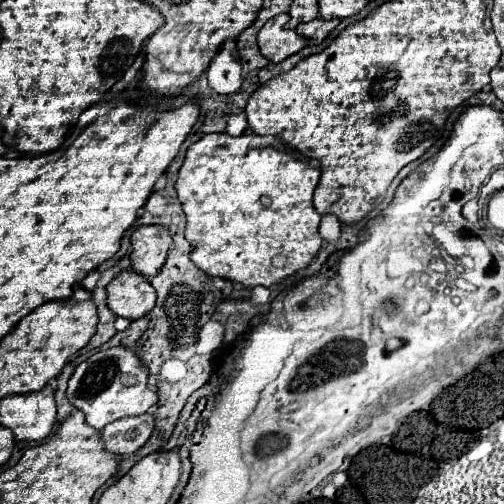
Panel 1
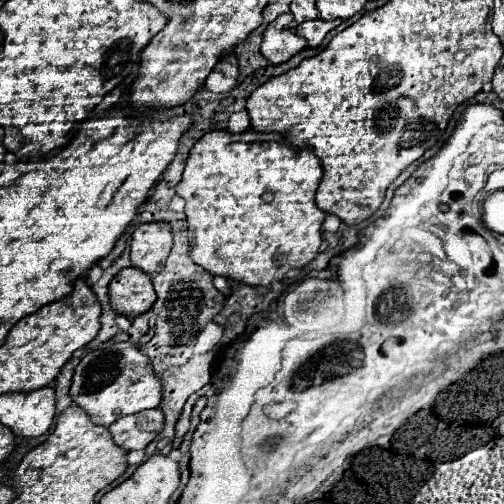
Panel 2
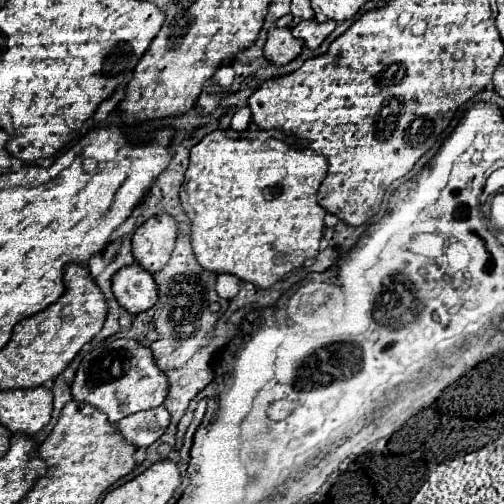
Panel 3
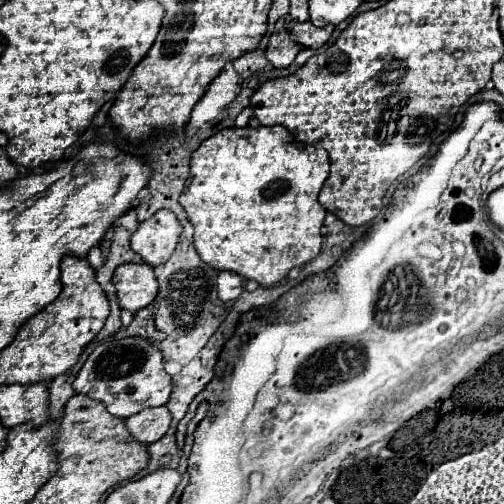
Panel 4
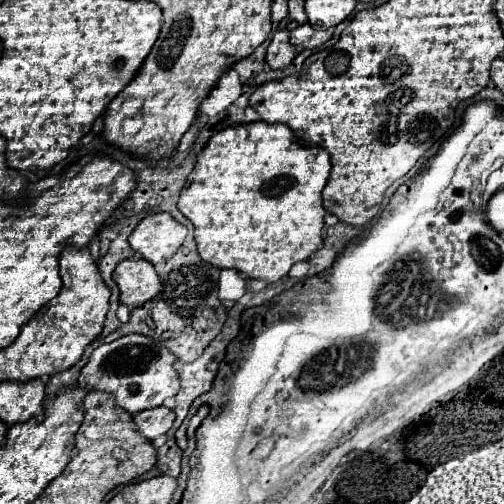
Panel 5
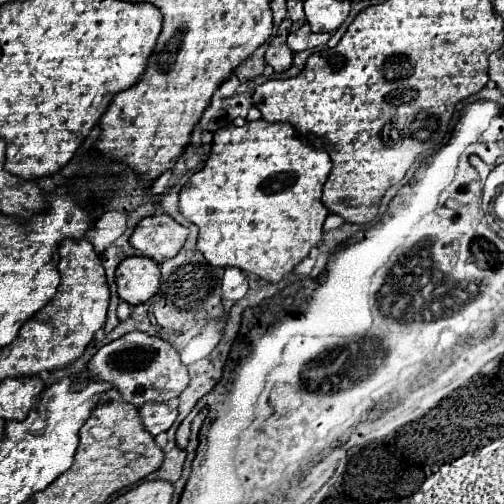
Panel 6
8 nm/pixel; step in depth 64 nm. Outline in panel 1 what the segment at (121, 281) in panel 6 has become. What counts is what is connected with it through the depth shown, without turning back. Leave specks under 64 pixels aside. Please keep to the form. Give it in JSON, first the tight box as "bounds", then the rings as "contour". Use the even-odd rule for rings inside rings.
{"bounds":[106,272,156,320],"contour":[[[120,272],[106,288],[108,306],[116,316],[136,320],[146,316],[156,302],[156,290],[138,272]]]}

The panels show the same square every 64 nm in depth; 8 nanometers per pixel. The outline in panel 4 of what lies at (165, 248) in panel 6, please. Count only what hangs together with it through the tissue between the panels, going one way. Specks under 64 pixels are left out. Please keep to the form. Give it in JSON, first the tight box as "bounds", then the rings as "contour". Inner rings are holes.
{"bounds":[130,210,182,268],"contour":[[[158,210],[154,216],[138,224],[138,230],[130,238],[132,250],[142,256],[152,268],[164,264],[182,236],[182,224],[170,210]]]}

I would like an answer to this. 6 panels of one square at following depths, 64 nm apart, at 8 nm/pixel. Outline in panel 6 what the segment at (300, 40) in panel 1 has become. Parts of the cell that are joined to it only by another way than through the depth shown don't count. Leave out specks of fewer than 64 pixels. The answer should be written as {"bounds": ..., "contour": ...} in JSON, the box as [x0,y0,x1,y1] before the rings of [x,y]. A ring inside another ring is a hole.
{"bounds":[266,42,292,72],"contour":[[[272,42],[266,50],[266,62],[274,68],[274,72],[284,72],[292,64],[292,50],[284,42]]]}

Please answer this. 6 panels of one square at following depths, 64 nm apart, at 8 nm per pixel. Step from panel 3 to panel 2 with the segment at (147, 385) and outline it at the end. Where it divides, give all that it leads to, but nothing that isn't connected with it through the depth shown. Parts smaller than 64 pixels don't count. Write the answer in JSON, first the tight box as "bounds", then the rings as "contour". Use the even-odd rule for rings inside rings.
{"bounds":[72,342,162,426],"contour":[[[118,342],[112,348],[88,352],[76,366],[72,386],[72,402],[84,406],[90,418],[100,426],[110,426],[124,414],[136,414],[156,408],[162,400],[162,380],[156,376],[150,358],[132,342]]]}

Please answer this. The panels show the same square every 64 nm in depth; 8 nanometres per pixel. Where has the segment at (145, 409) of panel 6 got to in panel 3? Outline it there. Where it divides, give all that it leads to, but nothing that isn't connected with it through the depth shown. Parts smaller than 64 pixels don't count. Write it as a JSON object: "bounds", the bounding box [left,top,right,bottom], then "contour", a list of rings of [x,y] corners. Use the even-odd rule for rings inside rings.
{"bounds":[118,406,170,448],"contour":[[[158,406],[158,408],[136,412],[120,420],[118,428],[128,442],[136,444],[138,448],[148,448],[164,434],[168,424],[170,424],[170,414],[166,412],[164,406]]]}

